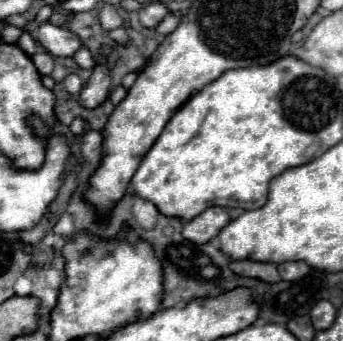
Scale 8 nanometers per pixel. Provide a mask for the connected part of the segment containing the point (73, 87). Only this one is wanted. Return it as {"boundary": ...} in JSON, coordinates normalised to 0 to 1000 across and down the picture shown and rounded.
{"boundary":[[[198,220],[198,226],[187,232],[187,255],[192,255],[192,267],[198,267],[204,279],[227,284],[227,273],[239,267],[239,232],[233,232],[227,220]]]}

